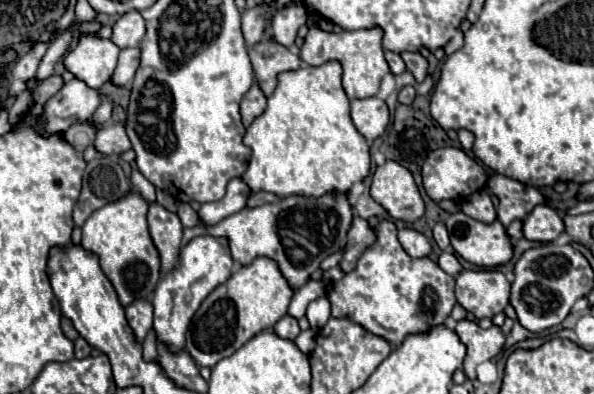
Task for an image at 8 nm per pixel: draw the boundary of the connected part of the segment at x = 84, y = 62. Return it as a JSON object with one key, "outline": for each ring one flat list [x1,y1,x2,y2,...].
{"outline":[[82,32,76,46,64,56,66,68,90,88,100,90,104,82,112,78,120,48,96,36,94,32]]}

